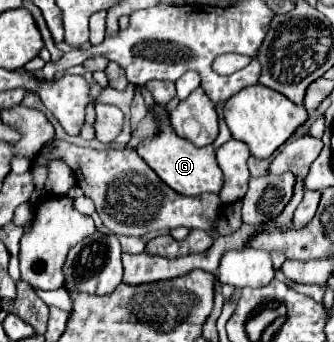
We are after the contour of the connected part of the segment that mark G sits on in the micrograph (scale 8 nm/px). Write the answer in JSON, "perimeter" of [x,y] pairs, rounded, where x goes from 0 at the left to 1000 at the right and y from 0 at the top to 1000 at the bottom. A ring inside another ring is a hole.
{"perimeter":[[[476,310],[458,316],[470,351],[476,351],[476,392],[452,409],[434,409],[416,433],[410,450],[440,474],[440,485],[500,538],[512,544],[524,561],[548,567],[548,573],[596,573],[614,561],[638,561],[656,567],[662,544],[668,544],[668,503],[650,485],[644,468],[644,433],[638,427],[614,427],[614,433],[590,433],[578,427],[566,409],[536,404],[512,374],[506,374],[506,345],[494,339],[488,322],[476,322]]]}

